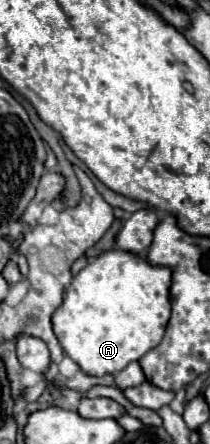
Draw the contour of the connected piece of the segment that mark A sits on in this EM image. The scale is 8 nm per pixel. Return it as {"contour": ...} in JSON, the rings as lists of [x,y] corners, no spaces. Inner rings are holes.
{"contour":[[[111,249],[101,253],[95,261],[83,267],[71,281],[61,307],[53,313],[53,331],[65,351],[87,375],[103,377],[107,373],[117,373],[125,369],[131,361],[139,361],[149,349],[161,343],[165,327],[171,317],[171,269],[161,265],[151,265],[147,259],[123,251]]]}

